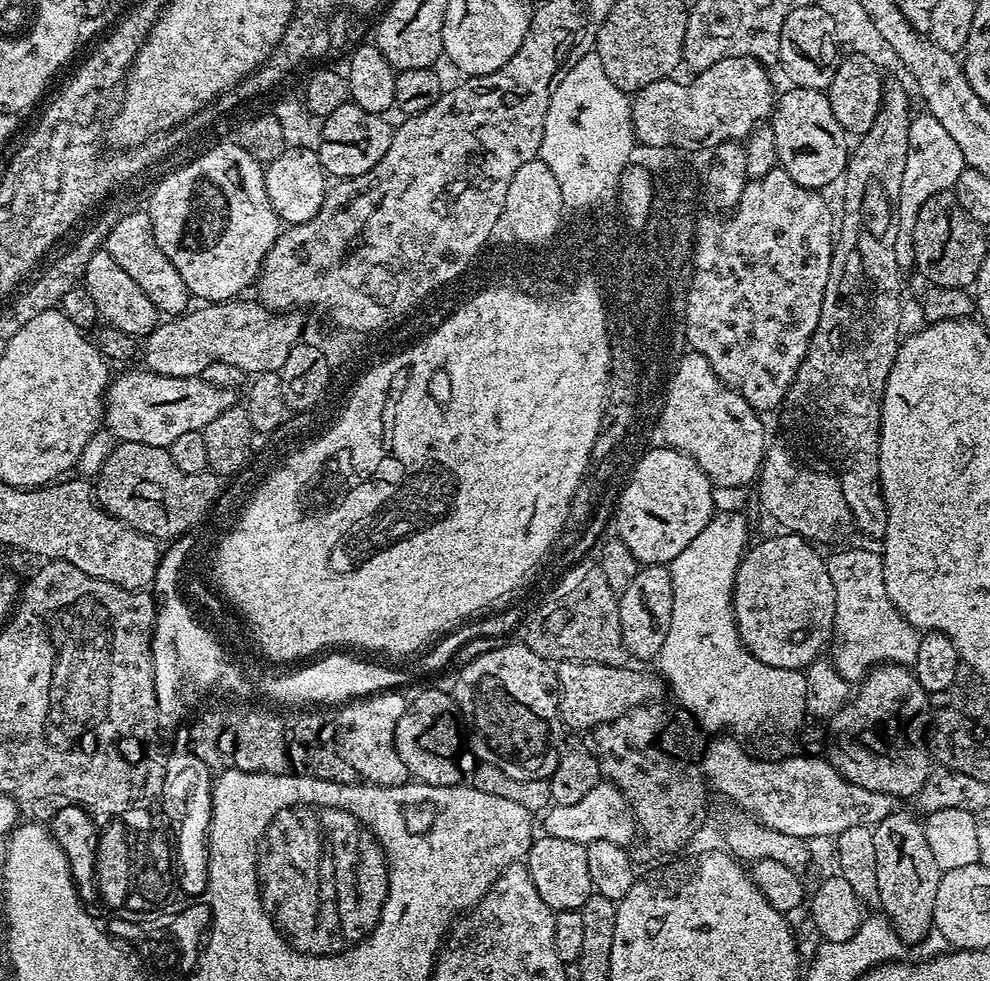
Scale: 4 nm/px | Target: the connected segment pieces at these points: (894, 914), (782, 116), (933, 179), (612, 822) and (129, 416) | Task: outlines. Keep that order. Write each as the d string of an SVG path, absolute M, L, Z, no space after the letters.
M902 810L894 811L871 831L877 851L878 904L884 907L883 915L897 938L904 944L916 944L933 931L932 915L942 870L927 844L921 821L919 824Z
M818 88L787 89L779 93L770 116L770 123L776 139L776 155L779 167L804 188L824 190L827 184L838 181L845 175L850 155L849 137L834 118L827 95Z
M926 112L923 115L914 119L906 128L909 148L896 208L898 233L894 242L894 258L904 272L908 272L908 269L911 271L915 267L914 229L918 220L918 211L921 210L923 202L936 192L953 189L966 167L962 150L959 149L954 138L947 133L946 128L931 116L931 113Z
M601 782L581 798L574 806L552 806L543 813L543 835L550 838L566 838L566 842L578 842L585 846L605 840L625 846L634 839L634 819L628 798L624 792L609 782Z
M147 370L128 372L109 383L103 419L117 441L129 440L167 448L174 438L187 432L201 431L223 411L235 405L236 398L236 392L215 388L199 378L160 376Z

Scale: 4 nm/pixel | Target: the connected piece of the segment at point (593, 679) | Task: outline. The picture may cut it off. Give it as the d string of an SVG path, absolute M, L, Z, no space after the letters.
M564 662L555 669L555 674L560 698L560 719L568 730L596 728L599 724L610 723L611 720L619 721L633 709L661 699L661 681L655 675L643 676L642 673L635 672L631 666L611 668L605 664Z

